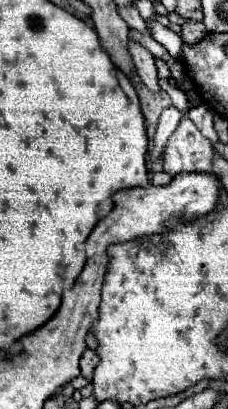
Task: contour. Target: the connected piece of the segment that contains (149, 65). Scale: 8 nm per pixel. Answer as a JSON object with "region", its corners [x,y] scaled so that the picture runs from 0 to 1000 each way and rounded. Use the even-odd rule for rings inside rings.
{"region":[[[566,103],[566,127],[583,137],[601,181],[618,191],[618,200],[662,220],[662,225],[697,225],[697,191],[689,191],[689,166],[680,166],[680,147],[662,137],[654,122],[636,122],[618,108],[601,103]]]}

